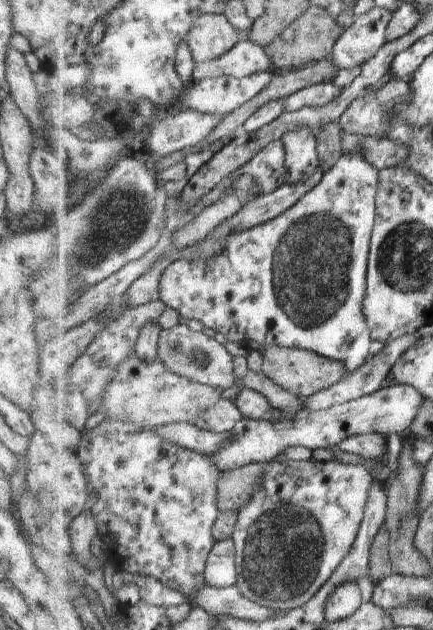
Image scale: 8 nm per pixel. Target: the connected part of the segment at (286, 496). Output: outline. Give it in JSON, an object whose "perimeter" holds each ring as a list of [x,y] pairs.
{"perimeter":[[[314,457],[303,461],[280,458],[270,462],[248,506],[239,511],[233,537],[238,553],[240,592],[252,602],[277,612],[303,607],[312,600],[352,552],[355,537],[364,523],[373,484],[371,471],[361,464],[322,462]]]}

